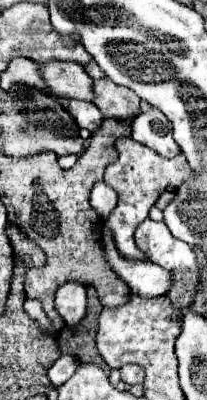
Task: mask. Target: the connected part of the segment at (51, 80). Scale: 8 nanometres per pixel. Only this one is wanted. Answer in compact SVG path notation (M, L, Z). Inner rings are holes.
M50 60L38 62L38 70L50 92L54 92L56 96L78 98L86 102L92 100L92 78L84 72L80 64Z

